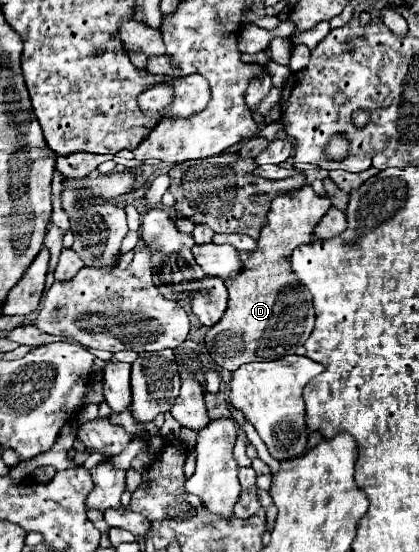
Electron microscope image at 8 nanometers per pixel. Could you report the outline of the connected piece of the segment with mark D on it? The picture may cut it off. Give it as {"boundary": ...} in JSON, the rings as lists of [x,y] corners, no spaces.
{"boundary":[[[303,185],[297,195],[281,195],[271,203],[267,225],[261,229],[257,251],[243,263],[241,277],[227,281],[229,307],[219,323],[215,323],[207,335],[205,345],[213,361],[233,373],[245,363],[273,361],[285,355],[295,355],[313,331],[315,311],[309,291],[293,279],[289,269],[289,257],[299,243],[311,243],[315,239],[315,227],[329,211],[331,201],[315,195],[309,185]]]}

